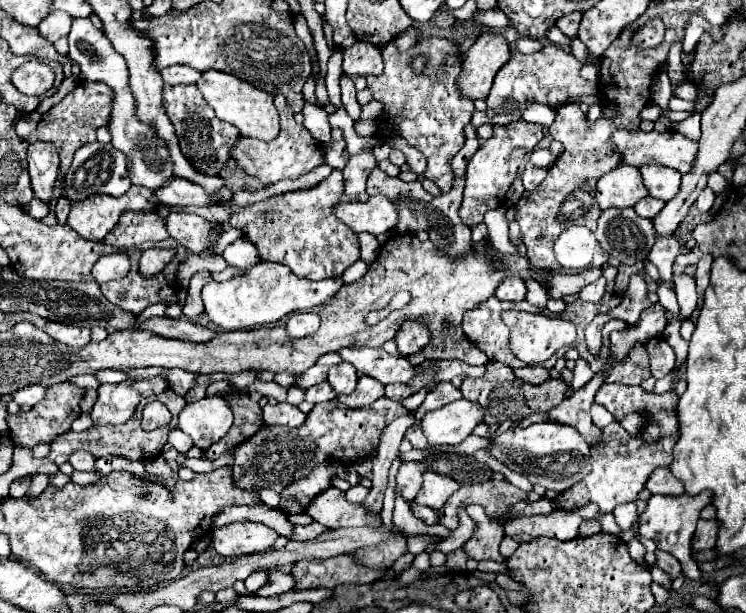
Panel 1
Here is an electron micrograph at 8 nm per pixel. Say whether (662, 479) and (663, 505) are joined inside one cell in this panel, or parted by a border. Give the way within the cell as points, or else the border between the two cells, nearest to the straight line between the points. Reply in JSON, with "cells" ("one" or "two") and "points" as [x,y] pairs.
{"cells":"two","points":[[652,495],[659,494],[679,496],[685,493]]}

